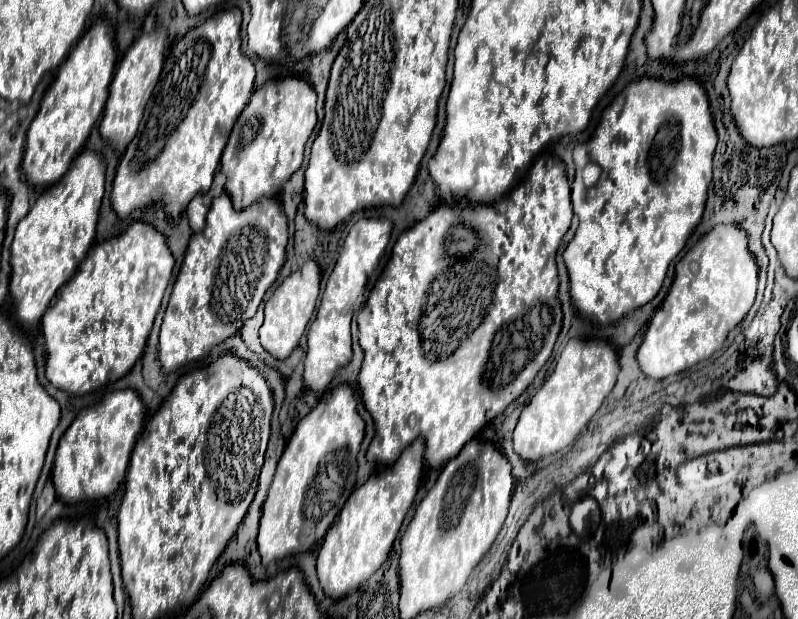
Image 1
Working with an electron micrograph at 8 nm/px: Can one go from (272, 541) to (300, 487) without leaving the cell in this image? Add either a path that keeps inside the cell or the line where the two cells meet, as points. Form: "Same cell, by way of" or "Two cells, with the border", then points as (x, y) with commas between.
Same cell, by way of (277, 540), (284, 518)

